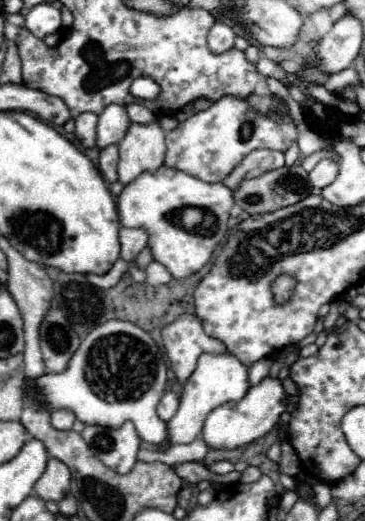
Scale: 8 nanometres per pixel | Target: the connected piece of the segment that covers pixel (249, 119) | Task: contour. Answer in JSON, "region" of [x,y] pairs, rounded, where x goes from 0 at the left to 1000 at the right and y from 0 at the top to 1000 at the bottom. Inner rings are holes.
{"region":[[[616,184],[611,192],[595,192],[578,207],[529,219],[523,226],[490,234],[485,246],[458,253],[452,315],[545,338],[567,349],[611,349],[688,288],[732,284],[781,292],[808,269],[814,242],[792,223],[764,230],[753,219],[710,219],[688,211],[671,192]]]}

